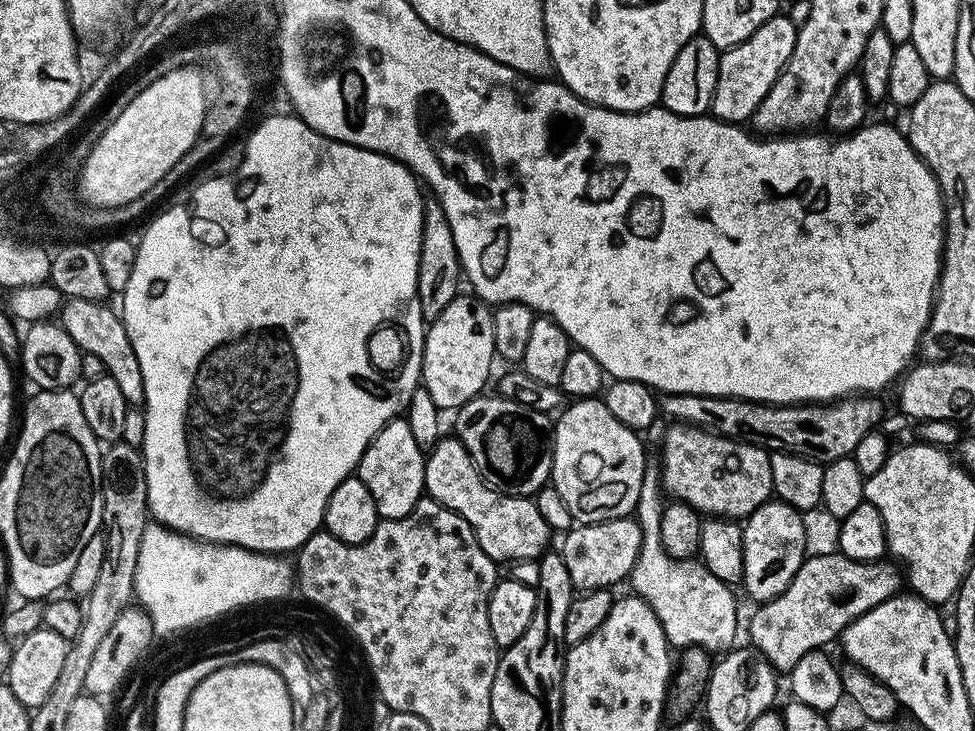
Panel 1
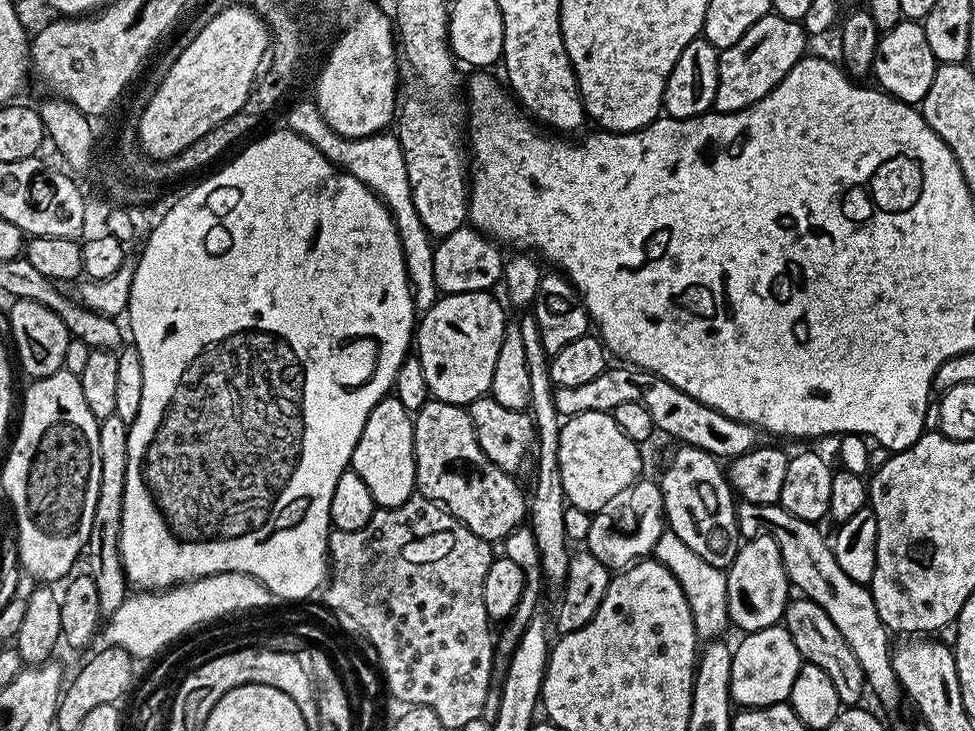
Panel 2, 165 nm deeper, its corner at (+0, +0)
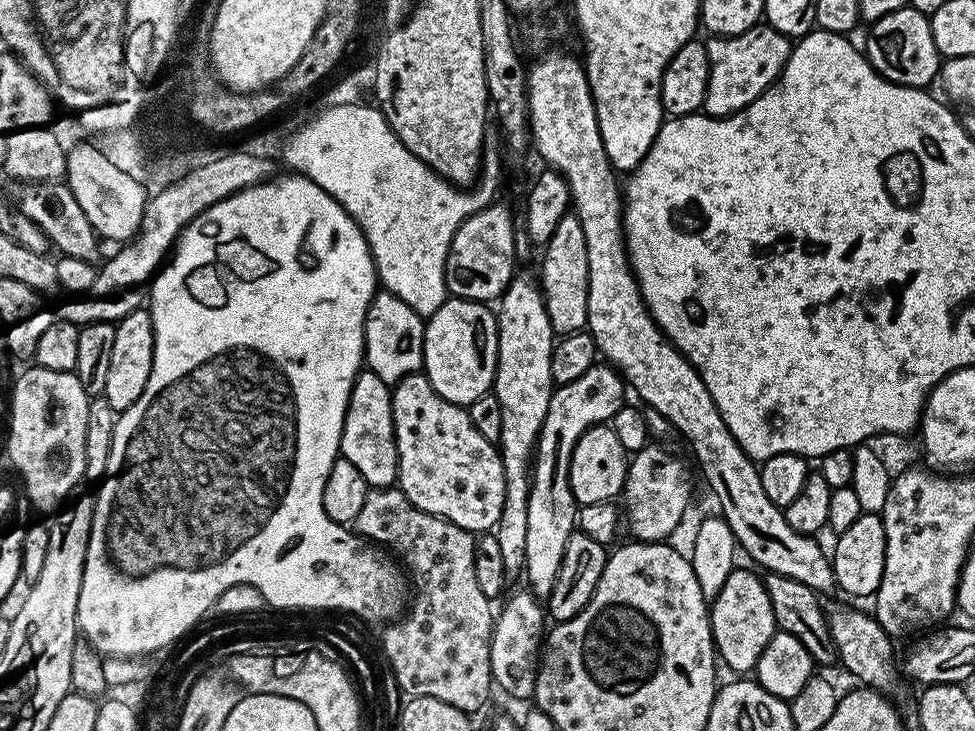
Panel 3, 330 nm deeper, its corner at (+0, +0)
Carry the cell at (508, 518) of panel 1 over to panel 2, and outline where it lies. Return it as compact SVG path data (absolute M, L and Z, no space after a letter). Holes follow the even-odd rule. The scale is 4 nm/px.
M429 398L417 412L412 421L414 426L414 454L416 455L416 487L419 495L439 504L455 518L460 520L474 534L489 542L503 541L515 528L526 520L526 496L520 493L515 475L503 472L478 446L474 426L468 417L467 407Z

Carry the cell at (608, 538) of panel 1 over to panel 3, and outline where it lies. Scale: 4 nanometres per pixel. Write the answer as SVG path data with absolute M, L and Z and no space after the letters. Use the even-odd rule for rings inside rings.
M649 443L647 448L635 453L628 466L628 476L624 479L623 511L626 513L626 528L633 532L635 539L640 542L664 542L668 535L679 526L688 512L688 499L692 496L692 484L688 481L688 468L676 456L671 456L664 448L659 448L659 443Z

